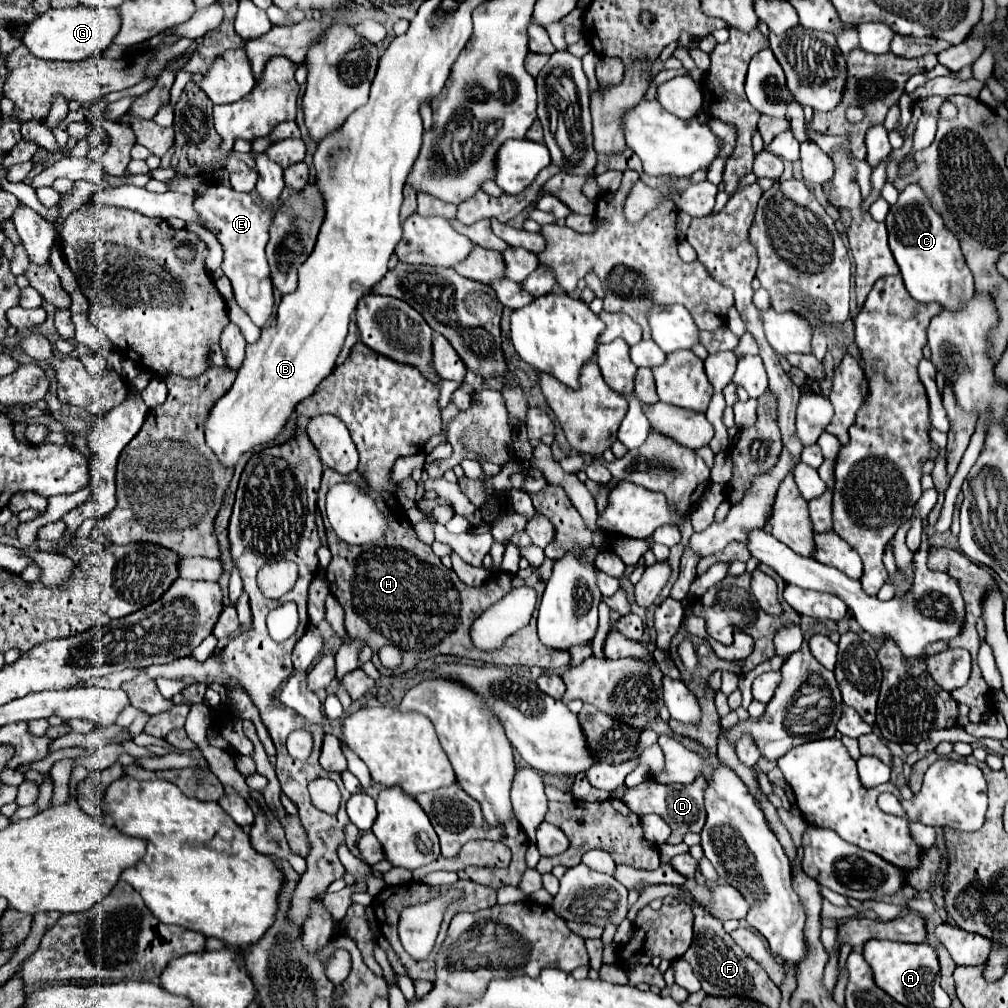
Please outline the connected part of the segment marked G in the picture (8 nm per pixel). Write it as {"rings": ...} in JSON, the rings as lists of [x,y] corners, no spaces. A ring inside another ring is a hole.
{"rings":[[[77,5],[73,9],[49,9],[39,15],[23,33],[25,47],[39,59],[83,61],[107,51],[121,27],[119,9],[95,9]]]}

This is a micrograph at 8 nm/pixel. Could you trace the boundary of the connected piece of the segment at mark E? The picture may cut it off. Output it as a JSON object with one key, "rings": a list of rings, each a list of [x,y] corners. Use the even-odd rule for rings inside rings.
{"rings":[[[211,183],[205,197],[195,201],[195,211],[199,211],[199,215],[219,231],[217,239],[225,251],[223,271],[233,285],[235,299],[239,307],[251,317],[251,321],[257,327],[263,327],[273,313],[273,285],[269,277],[265,245],[269,241],[267,231],[275,209],[257,203],[255,199],[251,199],[249,193],[237,193],[231,187]]]}

